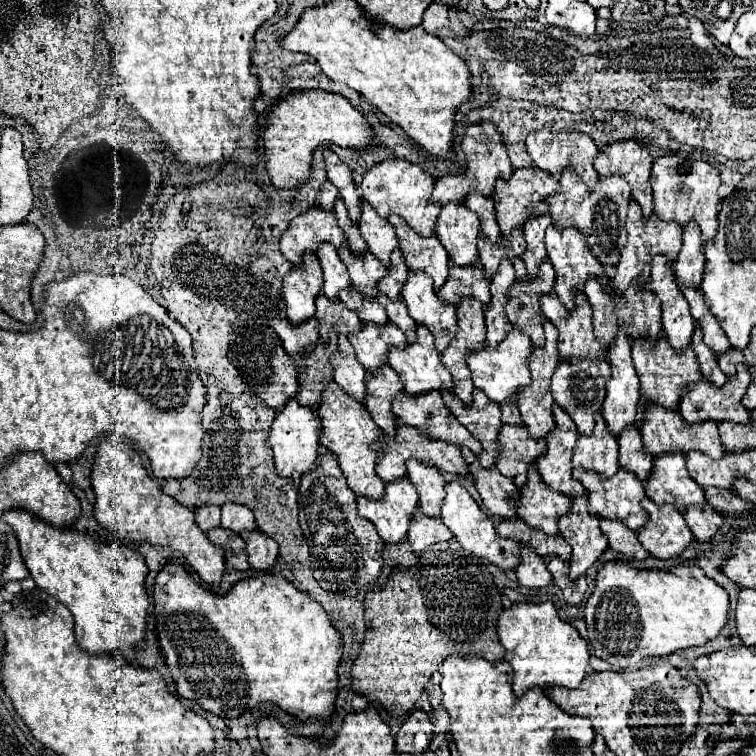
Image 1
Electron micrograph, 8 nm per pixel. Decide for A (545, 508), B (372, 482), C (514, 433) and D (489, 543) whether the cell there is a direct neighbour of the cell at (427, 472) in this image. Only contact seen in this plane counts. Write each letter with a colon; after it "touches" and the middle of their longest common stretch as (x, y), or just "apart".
A: apart
B: apart
C: apart
D: touches (443, 499)

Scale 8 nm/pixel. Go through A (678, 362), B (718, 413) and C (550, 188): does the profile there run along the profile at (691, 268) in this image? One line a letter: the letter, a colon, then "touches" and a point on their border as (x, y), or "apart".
A: apart
B: apart
C: apart

